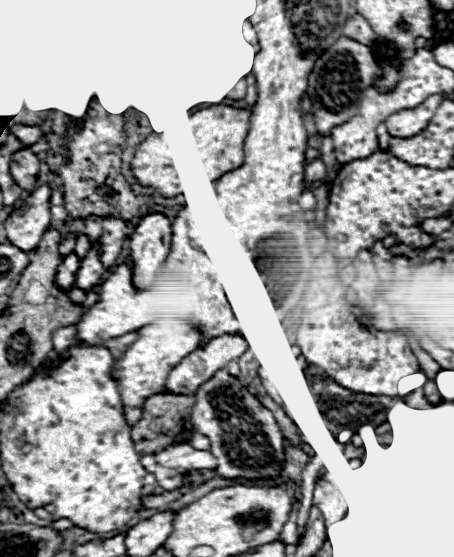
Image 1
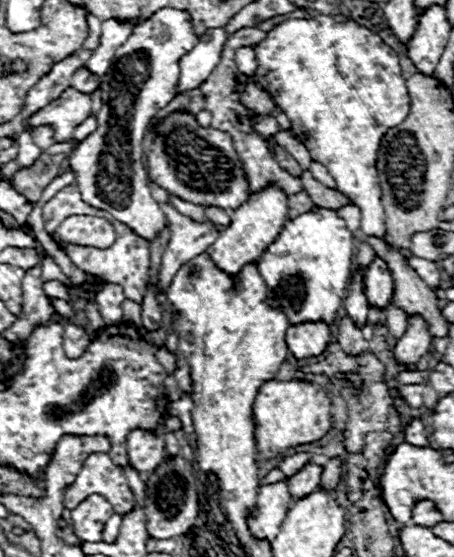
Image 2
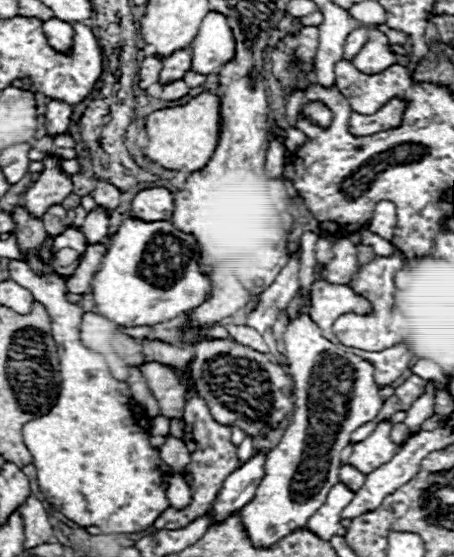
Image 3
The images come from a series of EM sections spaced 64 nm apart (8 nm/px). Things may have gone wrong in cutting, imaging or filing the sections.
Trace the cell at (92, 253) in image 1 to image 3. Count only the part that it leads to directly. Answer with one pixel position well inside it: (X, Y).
(97, 226)

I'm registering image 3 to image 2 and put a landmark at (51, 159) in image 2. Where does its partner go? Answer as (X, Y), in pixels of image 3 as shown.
(393, 410)

